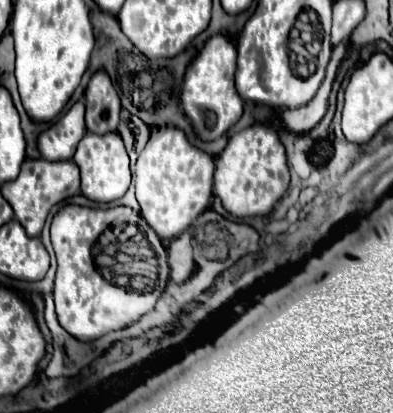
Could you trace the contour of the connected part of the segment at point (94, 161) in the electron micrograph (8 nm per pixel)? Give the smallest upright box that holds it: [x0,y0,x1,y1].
[73,132,131,202]

